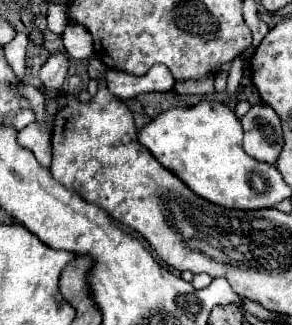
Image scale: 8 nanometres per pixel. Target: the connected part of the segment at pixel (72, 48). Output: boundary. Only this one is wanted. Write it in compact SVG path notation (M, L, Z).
M69 23L63 33L63 45L67 53L75 59L87 59L93 55L93 39L91 33L81 23Z

